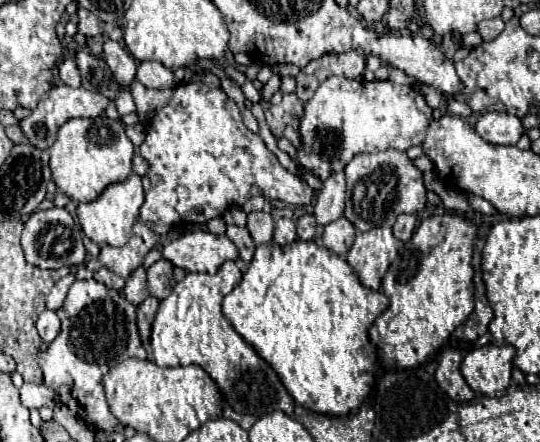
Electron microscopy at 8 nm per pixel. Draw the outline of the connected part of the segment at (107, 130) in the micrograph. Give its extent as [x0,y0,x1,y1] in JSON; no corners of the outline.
[49,119,133,203]

